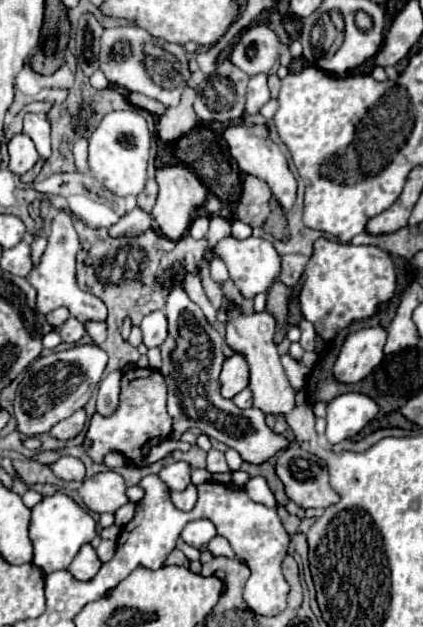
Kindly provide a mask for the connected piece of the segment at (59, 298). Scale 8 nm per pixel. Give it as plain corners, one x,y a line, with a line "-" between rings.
59,212
49,228
49,242
47,250
41,258
41,264
31,270
29,282
37,290
37,310
41,314
49,314
57,306
69,308
71,316
75,316
79,322
105,322
107,320
107,306
93,294
79,290
75,280
75,254
79,250
79,238
73,228
73,220
67,212

